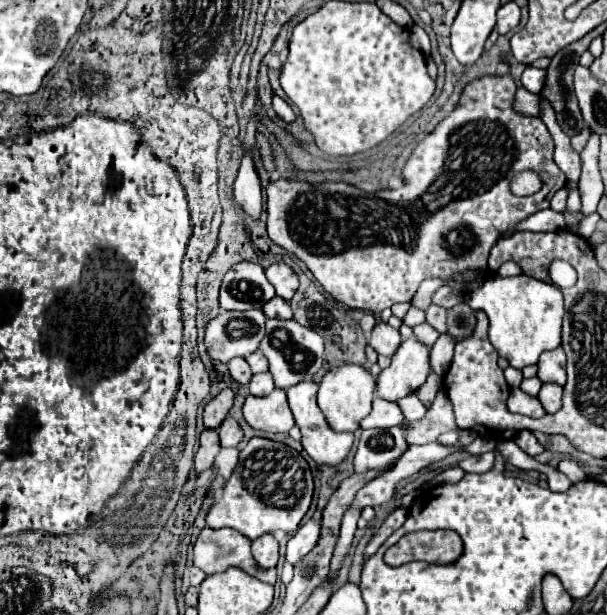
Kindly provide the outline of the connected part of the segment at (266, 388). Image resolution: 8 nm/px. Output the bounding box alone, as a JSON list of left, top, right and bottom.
[248,372,274,396]

